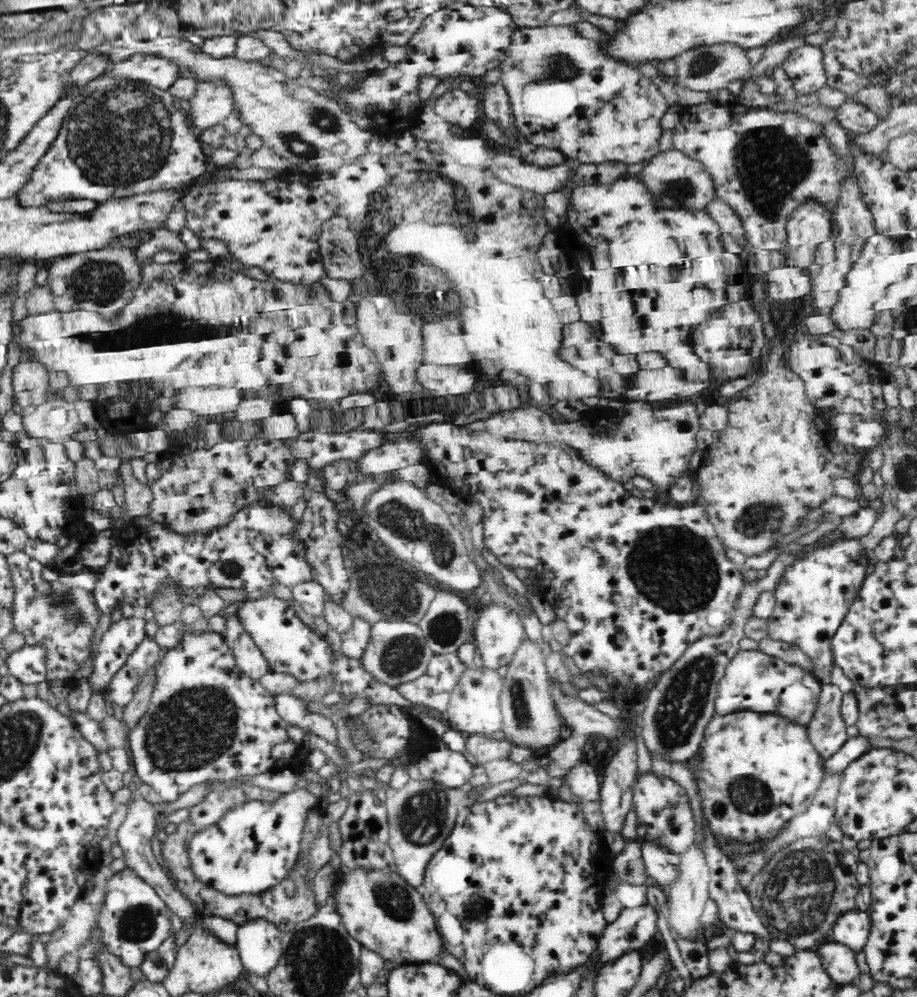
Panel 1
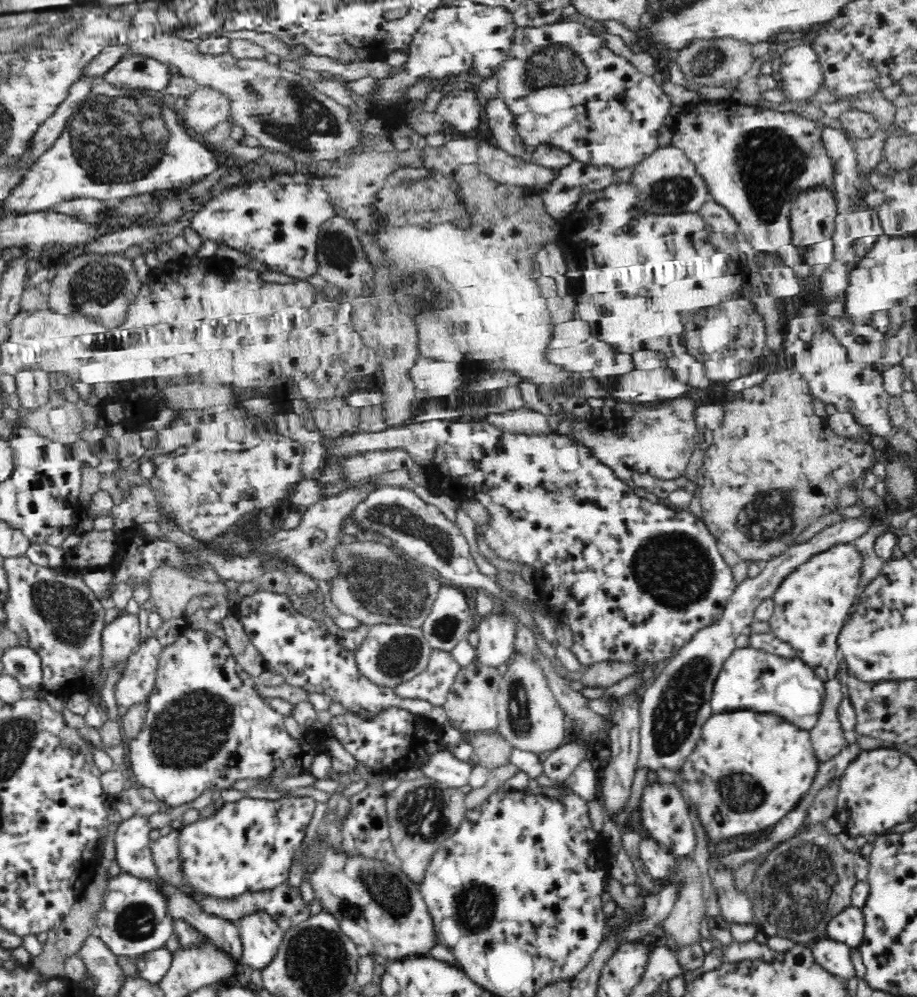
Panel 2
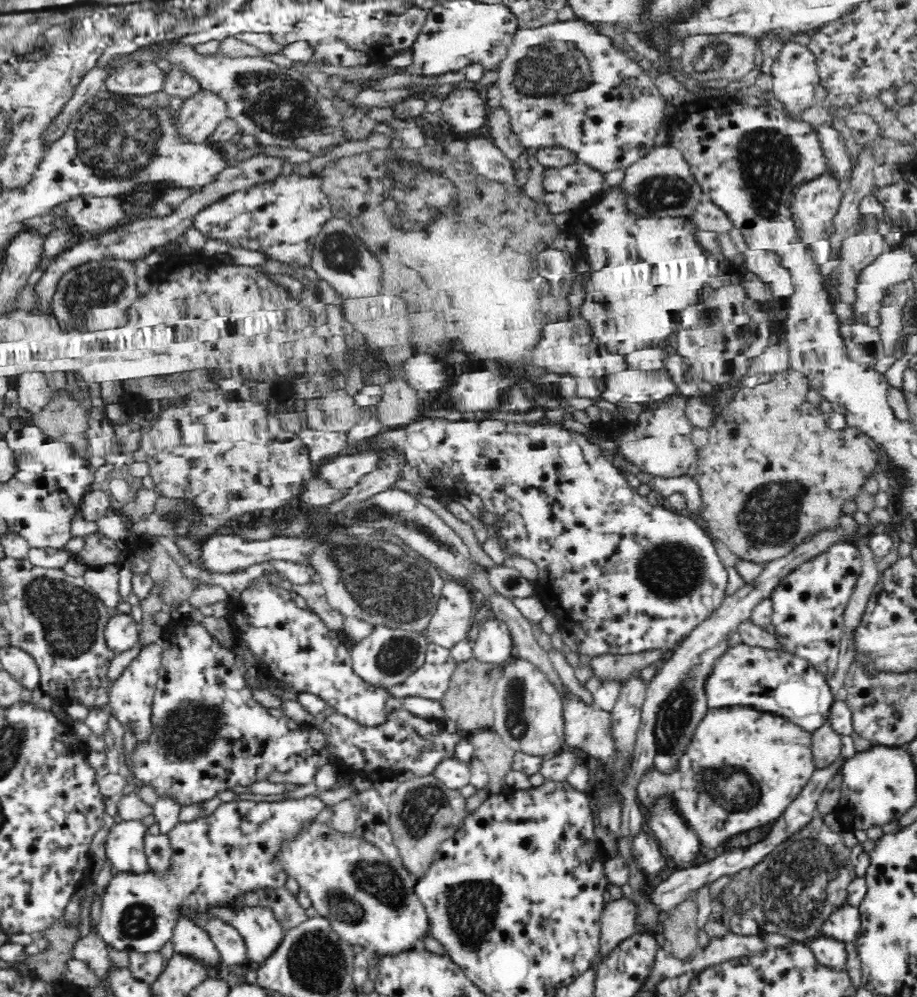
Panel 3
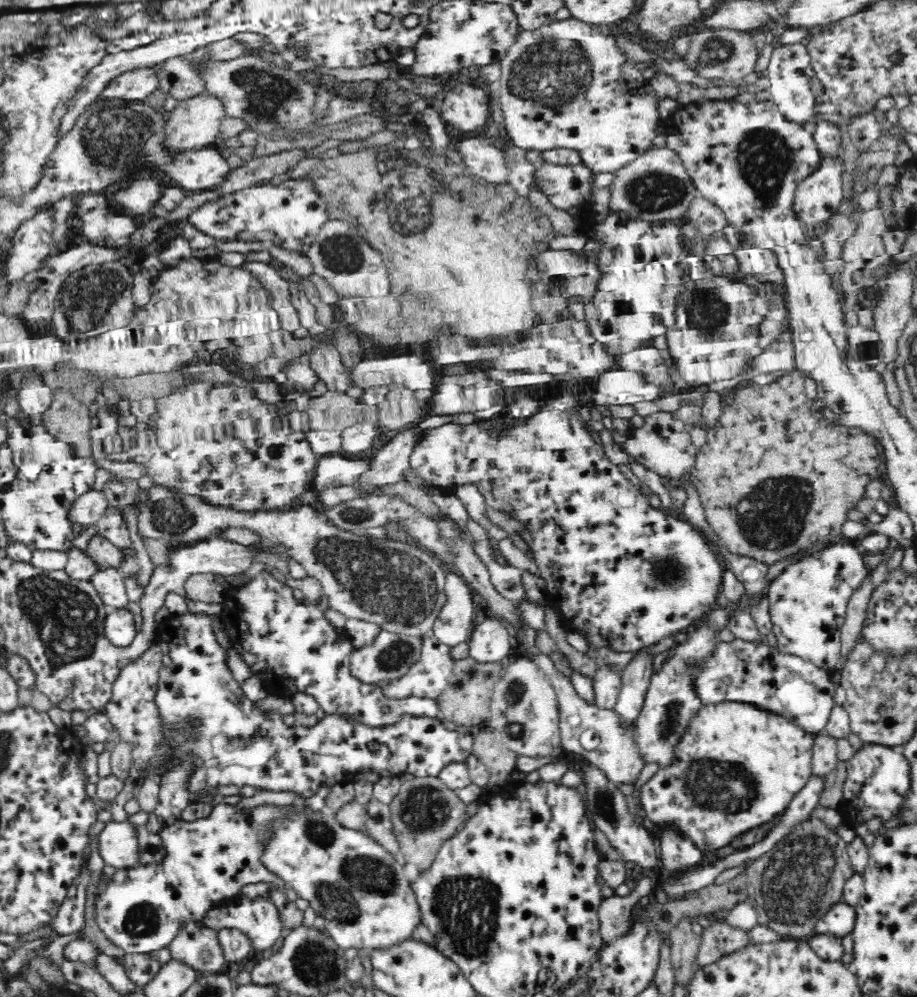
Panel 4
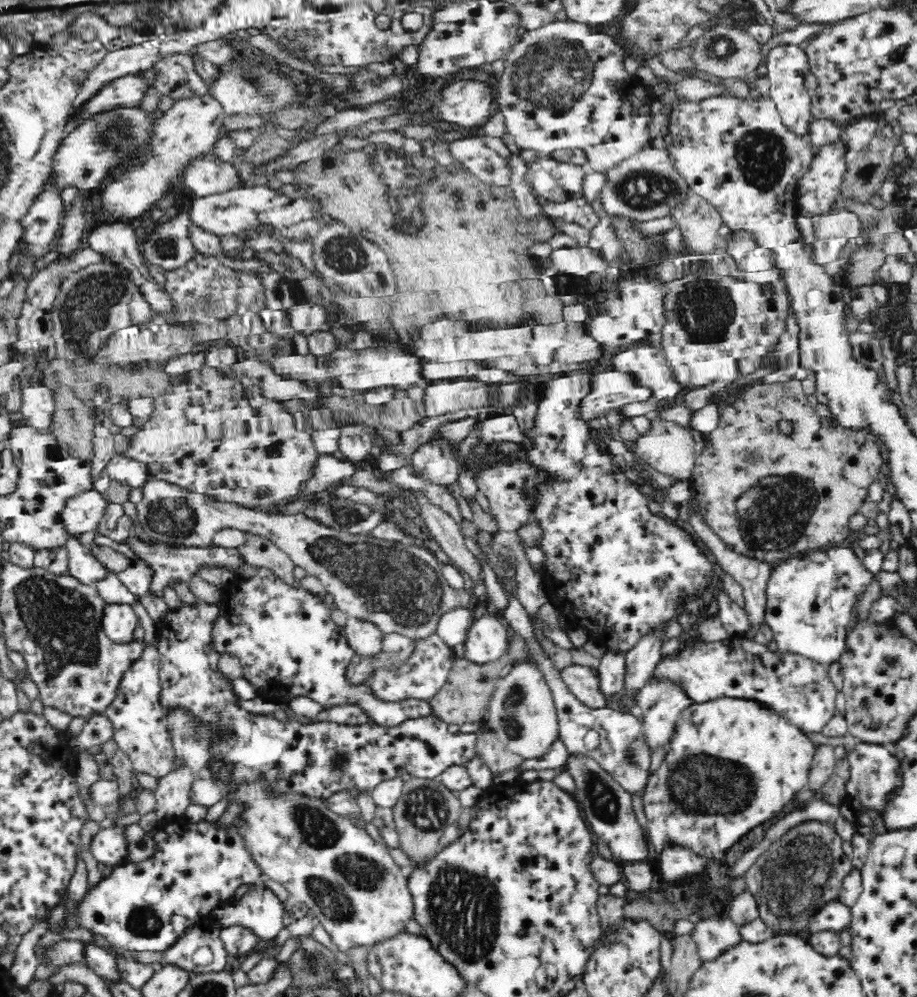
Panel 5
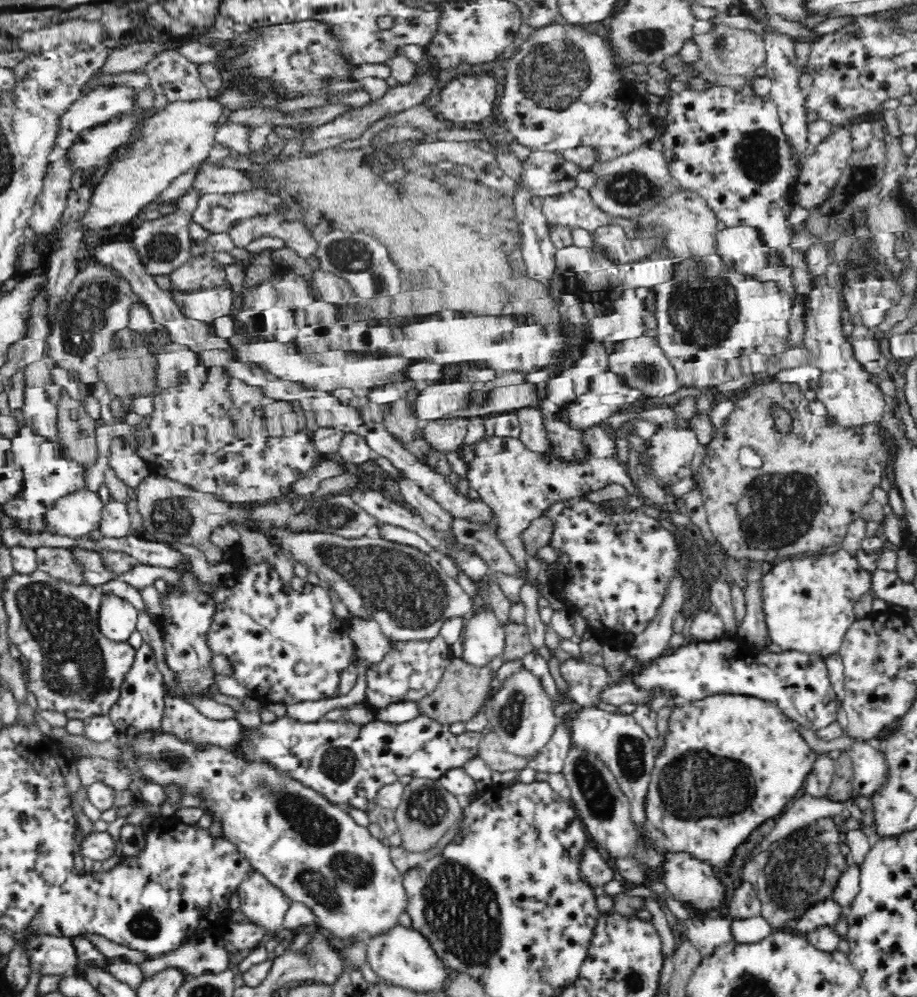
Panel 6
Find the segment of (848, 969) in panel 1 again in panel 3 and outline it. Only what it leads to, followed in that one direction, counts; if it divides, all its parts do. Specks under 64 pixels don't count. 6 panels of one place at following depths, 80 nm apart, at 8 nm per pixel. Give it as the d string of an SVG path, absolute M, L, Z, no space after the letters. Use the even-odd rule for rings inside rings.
M824 936L809 940L806 945L812 950L818 964L838 972L842 970L850 972L847 968L848 961L846 961L849 955L844 942Z

